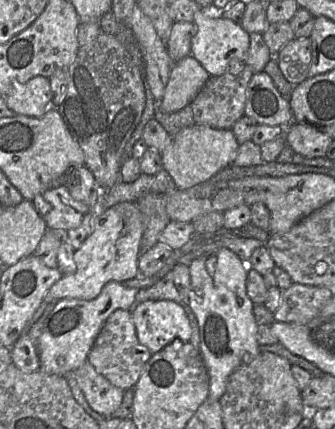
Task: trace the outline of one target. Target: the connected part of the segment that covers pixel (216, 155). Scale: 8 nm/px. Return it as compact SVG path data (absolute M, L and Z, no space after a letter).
M195 123L171 136L170 145L161 152L162 167L172 177L176 189L186 190L211 179L231 165L239 145L230 129L215 129Z

